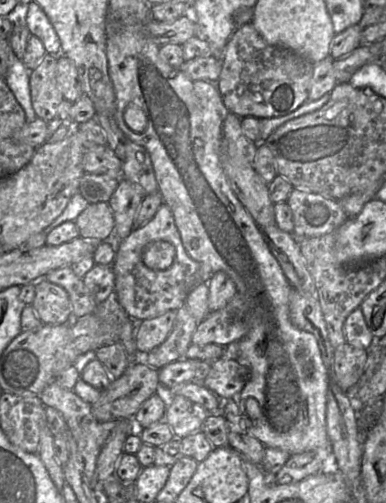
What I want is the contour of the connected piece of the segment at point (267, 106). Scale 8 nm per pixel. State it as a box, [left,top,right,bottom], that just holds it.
[217,22,314,118]

